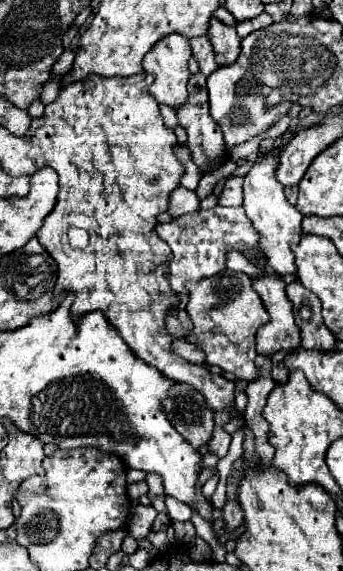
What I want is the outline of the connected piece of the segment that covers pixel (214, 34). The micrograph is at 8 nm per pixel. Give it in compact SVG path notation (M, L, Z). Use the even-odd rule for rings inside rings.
M216 17L210 19L208 37L216 55L218 65L232 65L240 55L240 37L236 35L234 27L224 25Z

